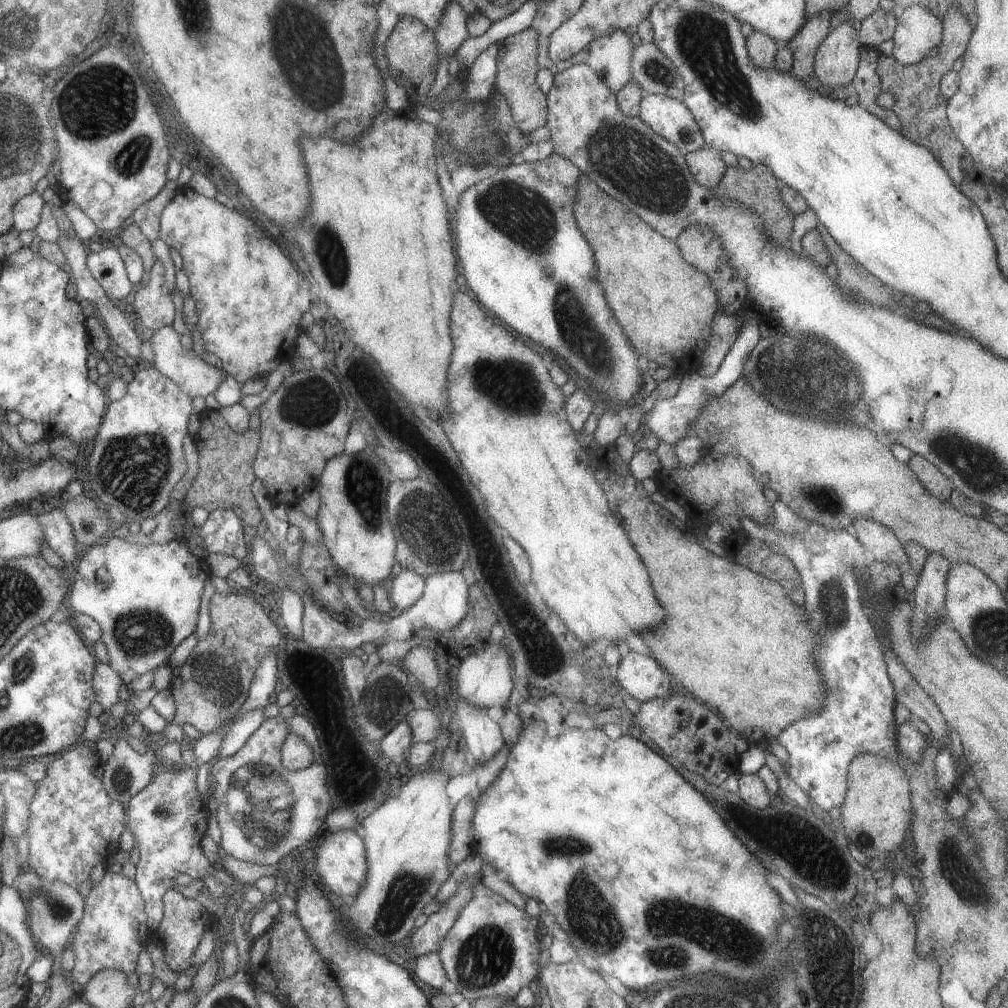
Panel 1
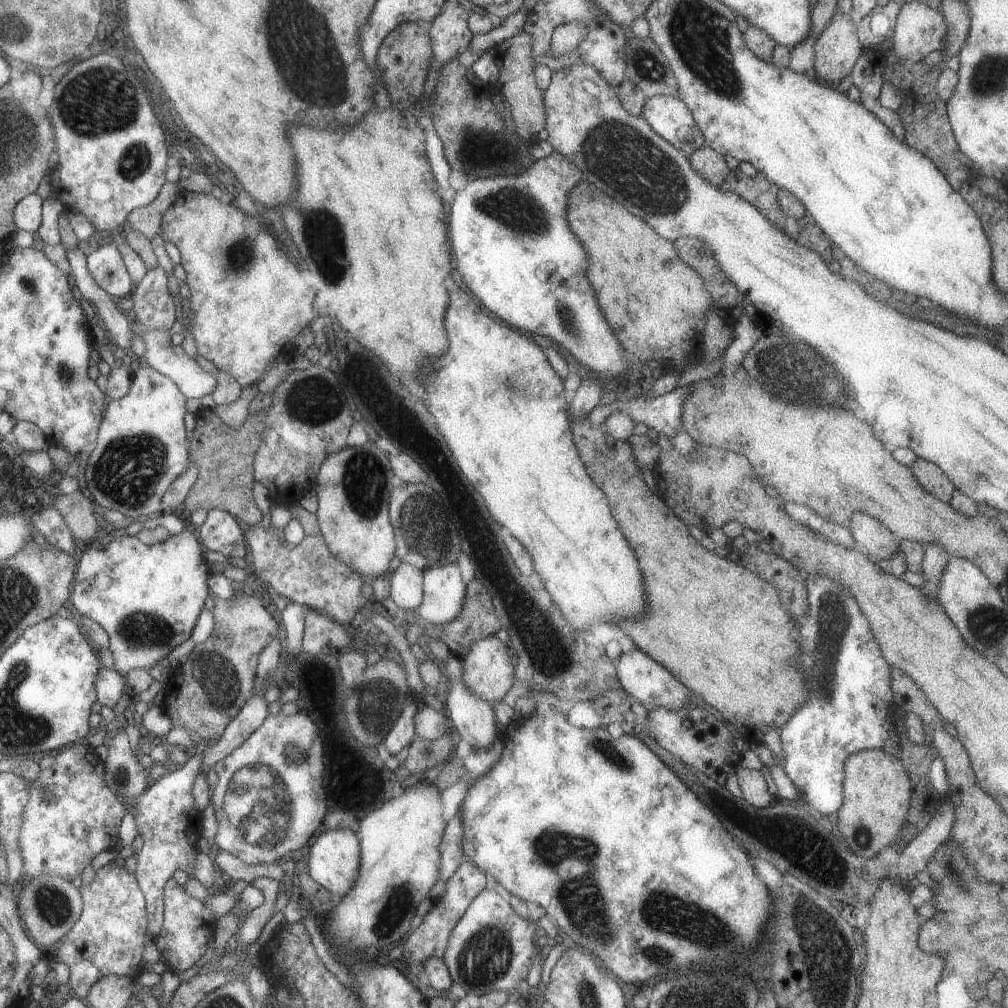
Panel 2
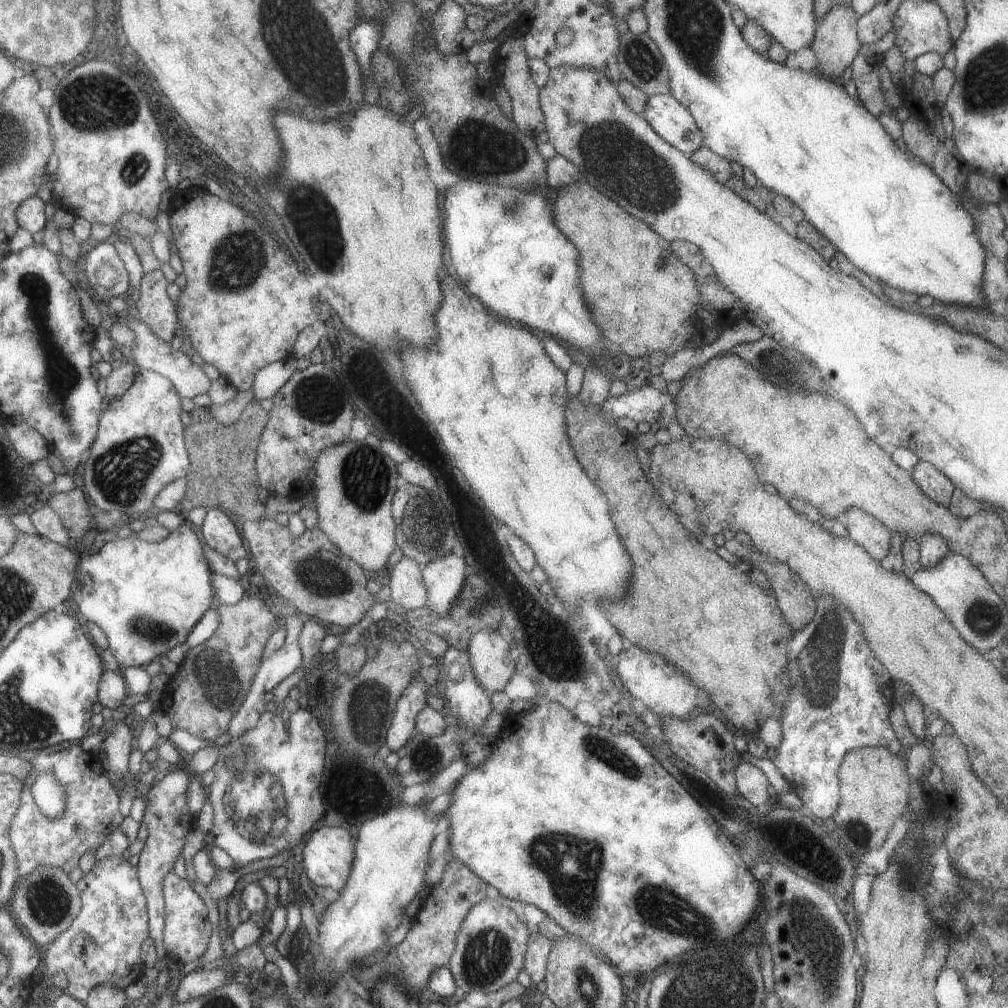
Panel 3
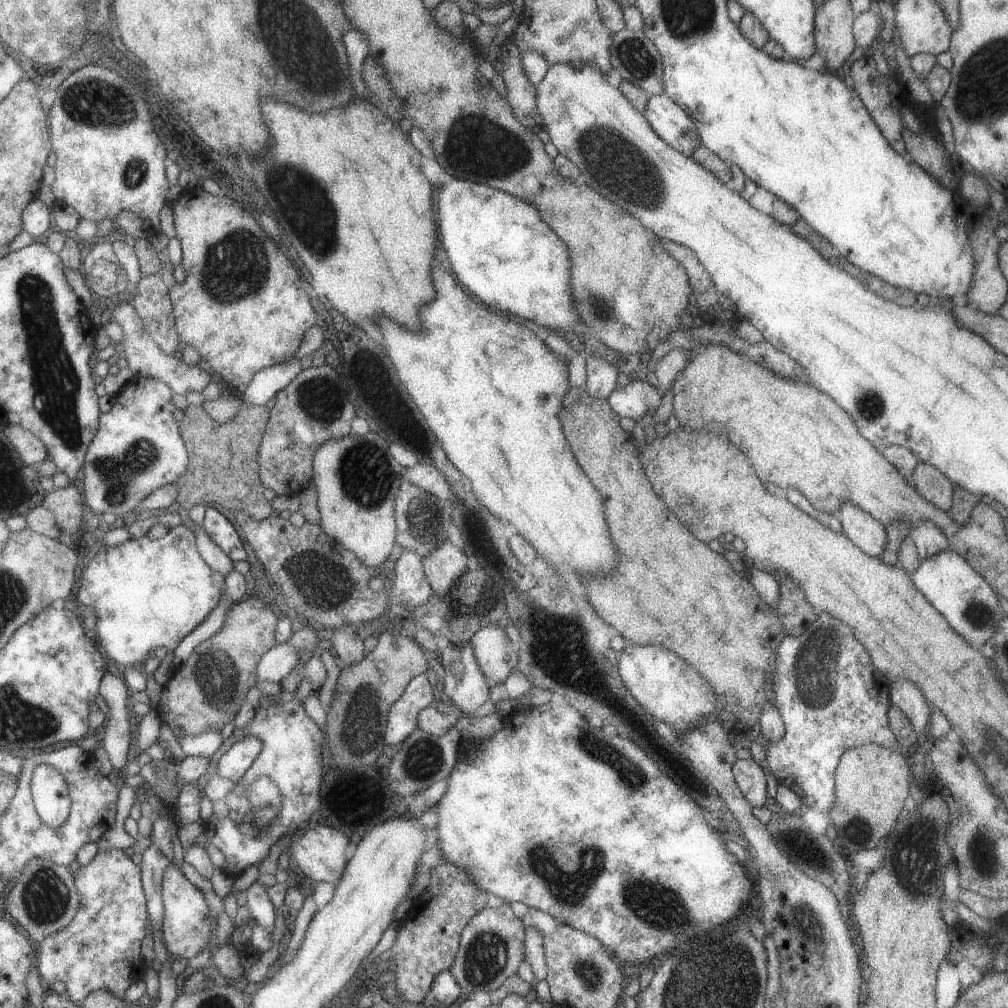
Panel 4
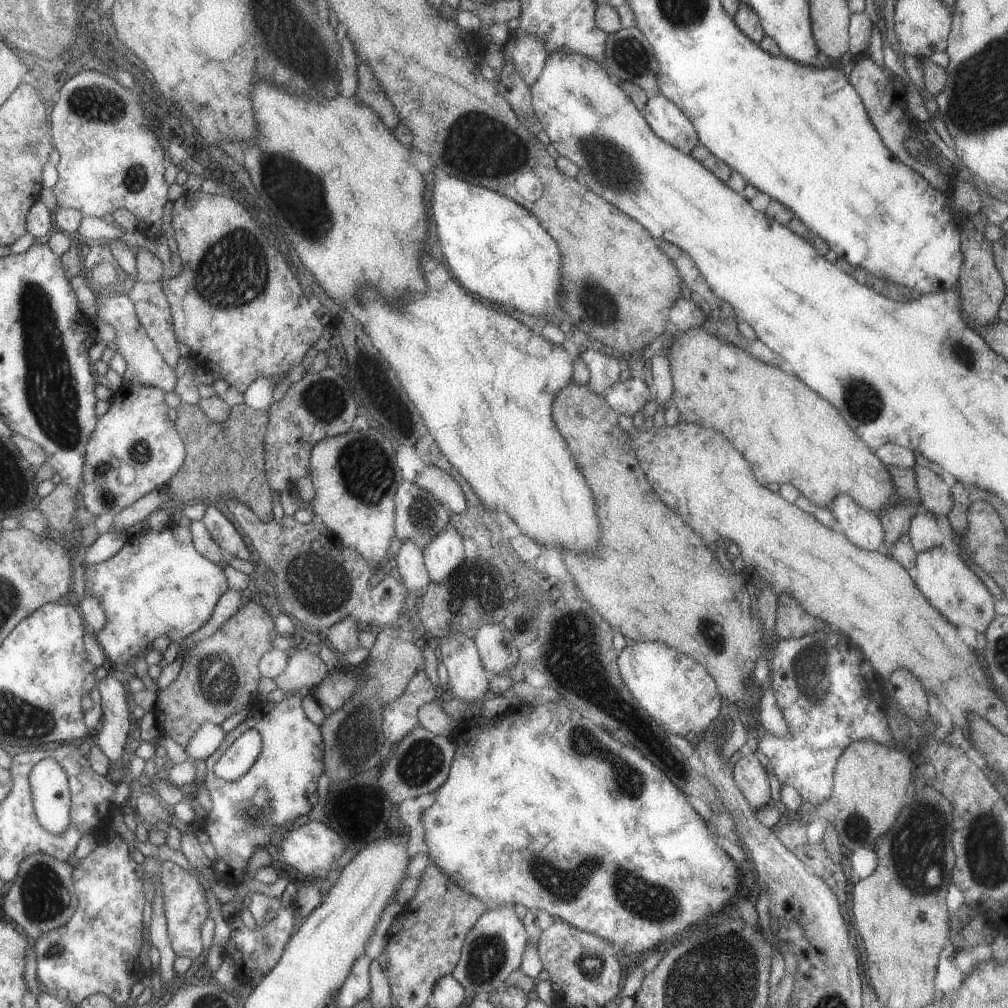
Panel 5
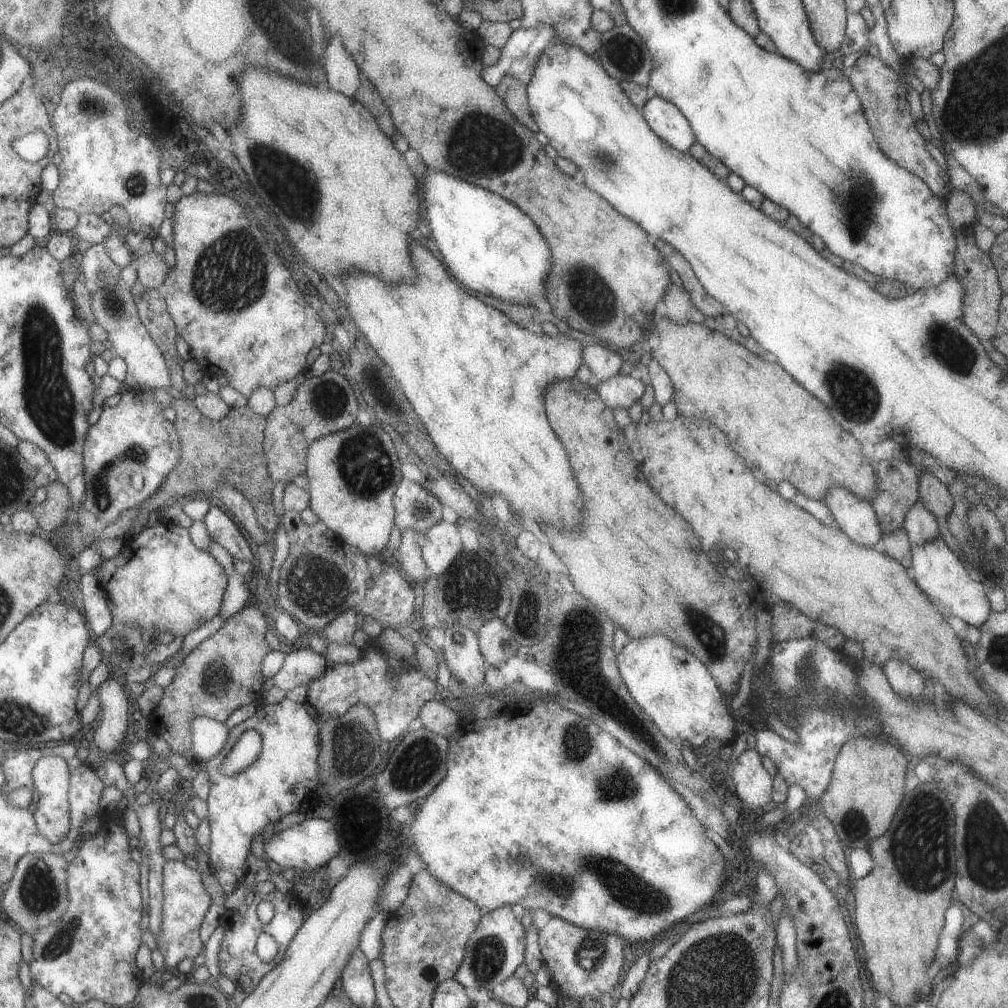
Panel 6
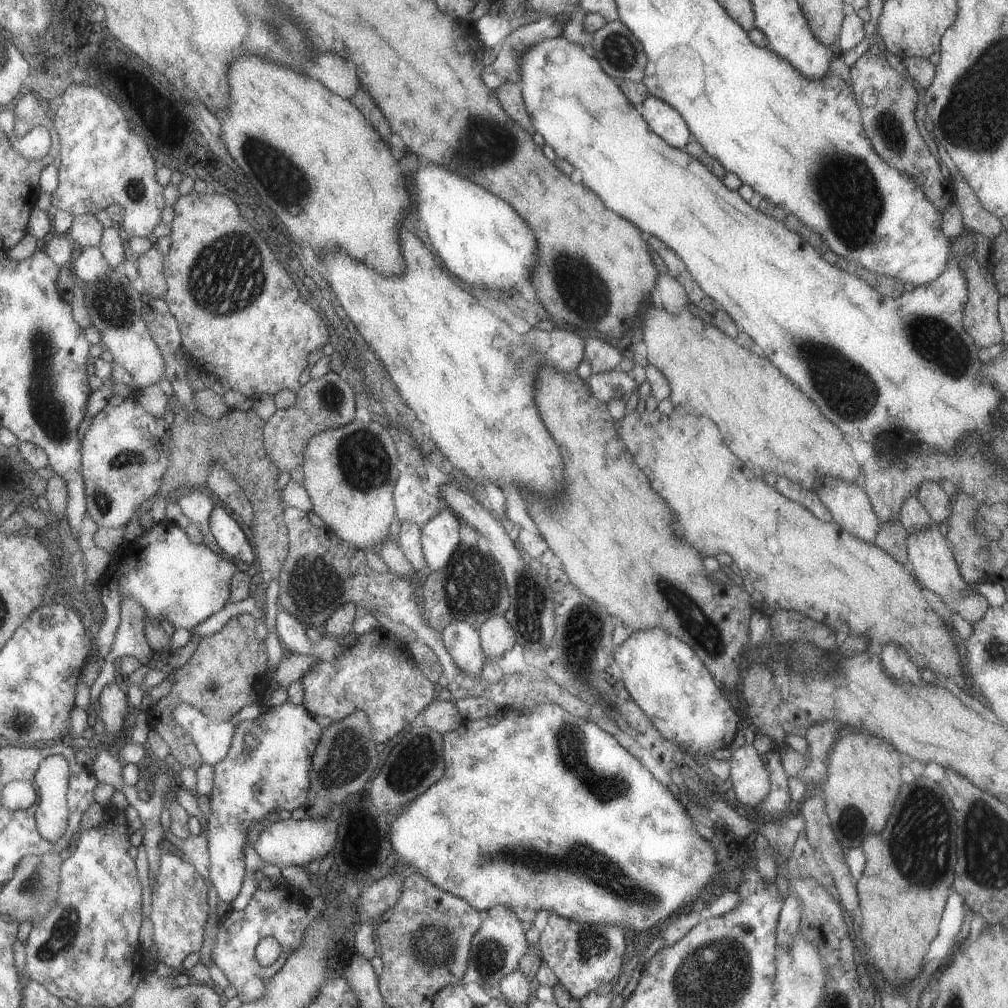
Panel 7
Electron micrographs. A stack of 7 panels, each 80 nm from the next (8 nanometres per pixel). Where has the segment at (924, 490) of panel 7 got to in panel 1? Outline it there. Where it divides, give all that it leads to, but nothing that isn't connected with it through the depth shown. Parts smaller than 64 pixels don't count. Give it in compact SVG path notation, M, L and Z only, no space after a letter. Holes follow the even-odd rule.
M911 453L907 464L917 480L940 501L949 501L954 488L952 482L933 464L918 454Z

